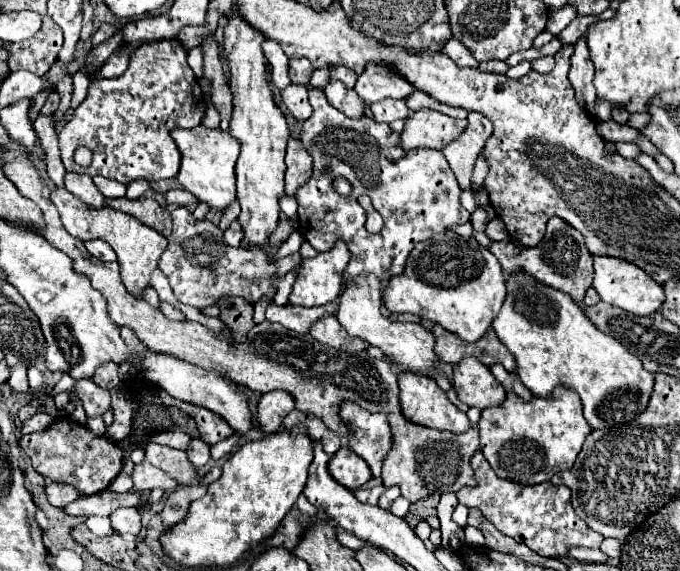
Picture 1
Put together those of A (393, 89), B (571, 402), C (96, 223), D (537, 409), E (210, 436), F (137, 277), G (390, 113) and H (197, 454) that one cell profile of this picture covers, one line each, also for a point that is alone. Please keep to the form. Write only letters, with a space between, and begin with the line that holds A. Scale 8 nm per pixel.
A
B D
C F
E
G
H

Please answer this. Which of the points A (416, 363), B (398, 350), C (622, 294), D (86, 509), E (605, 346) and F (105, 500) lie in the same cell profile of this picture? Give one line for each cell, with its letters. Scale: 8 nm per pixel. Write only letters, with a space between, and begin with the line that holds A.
A B
C
D F
E

